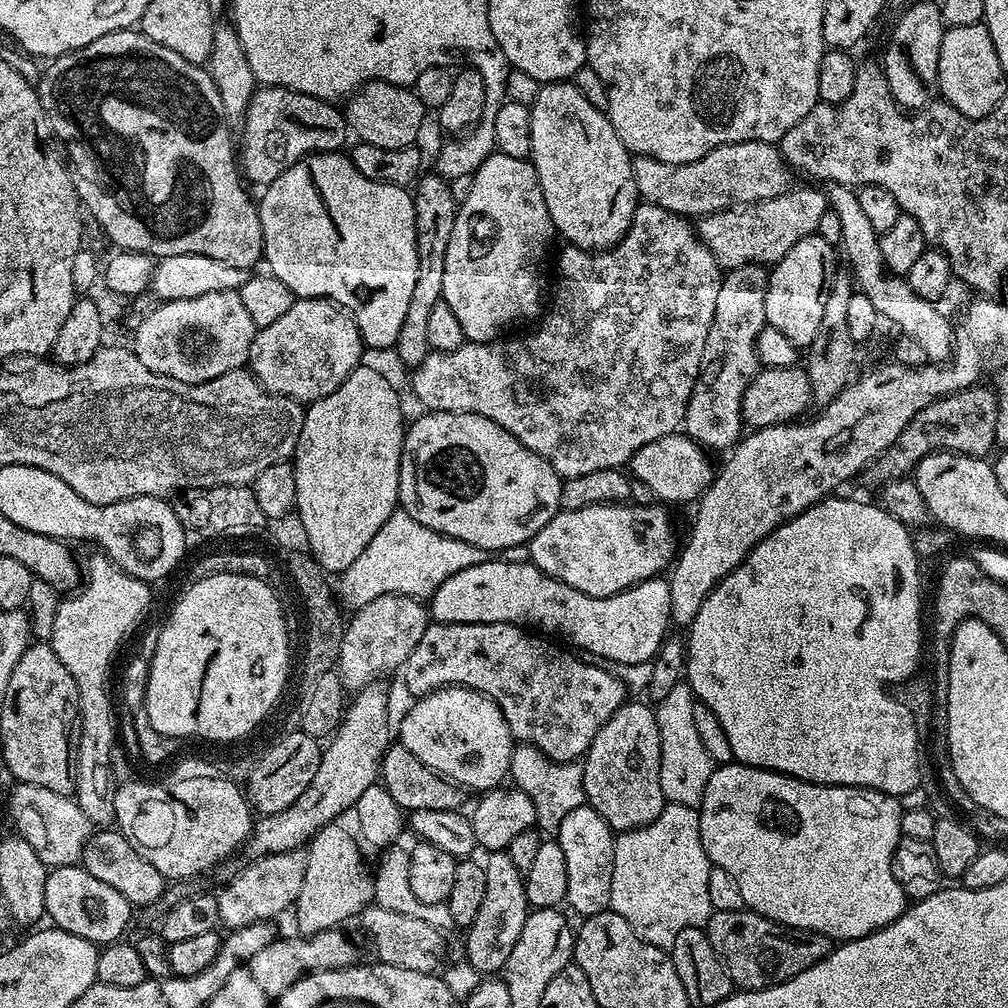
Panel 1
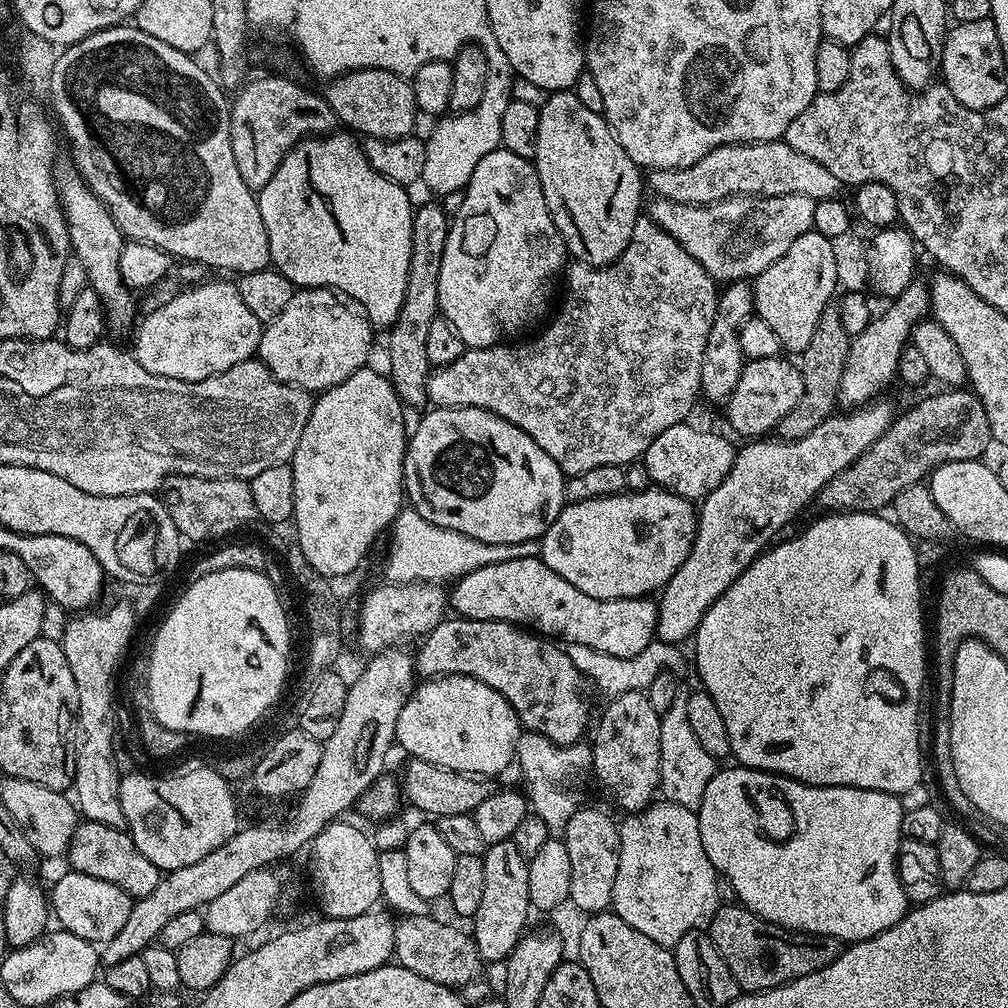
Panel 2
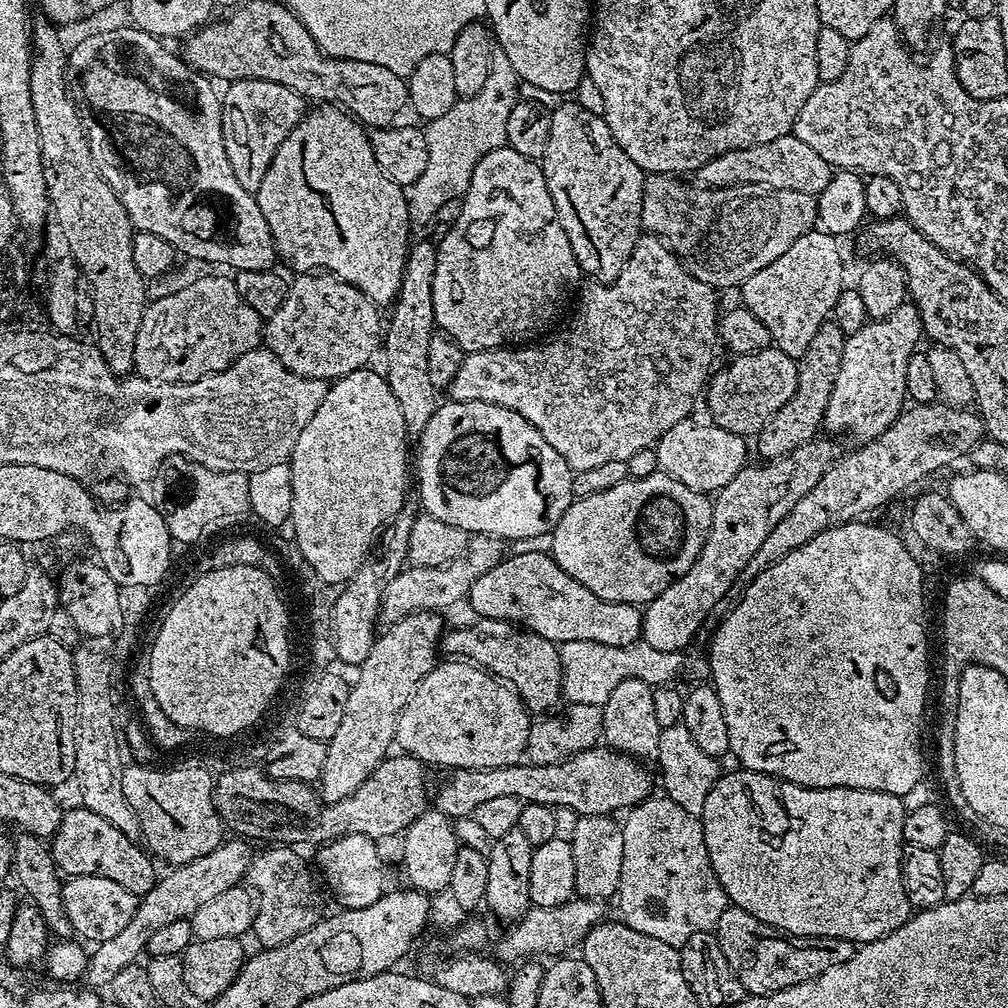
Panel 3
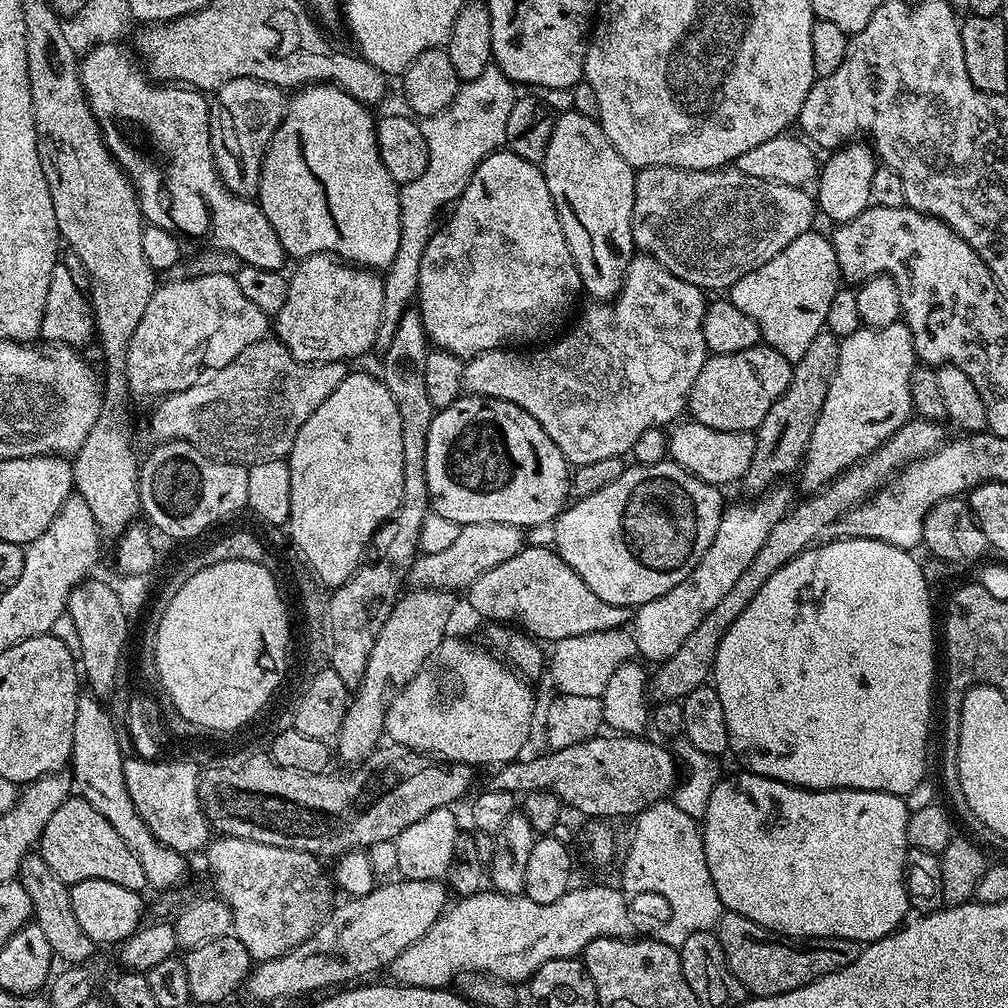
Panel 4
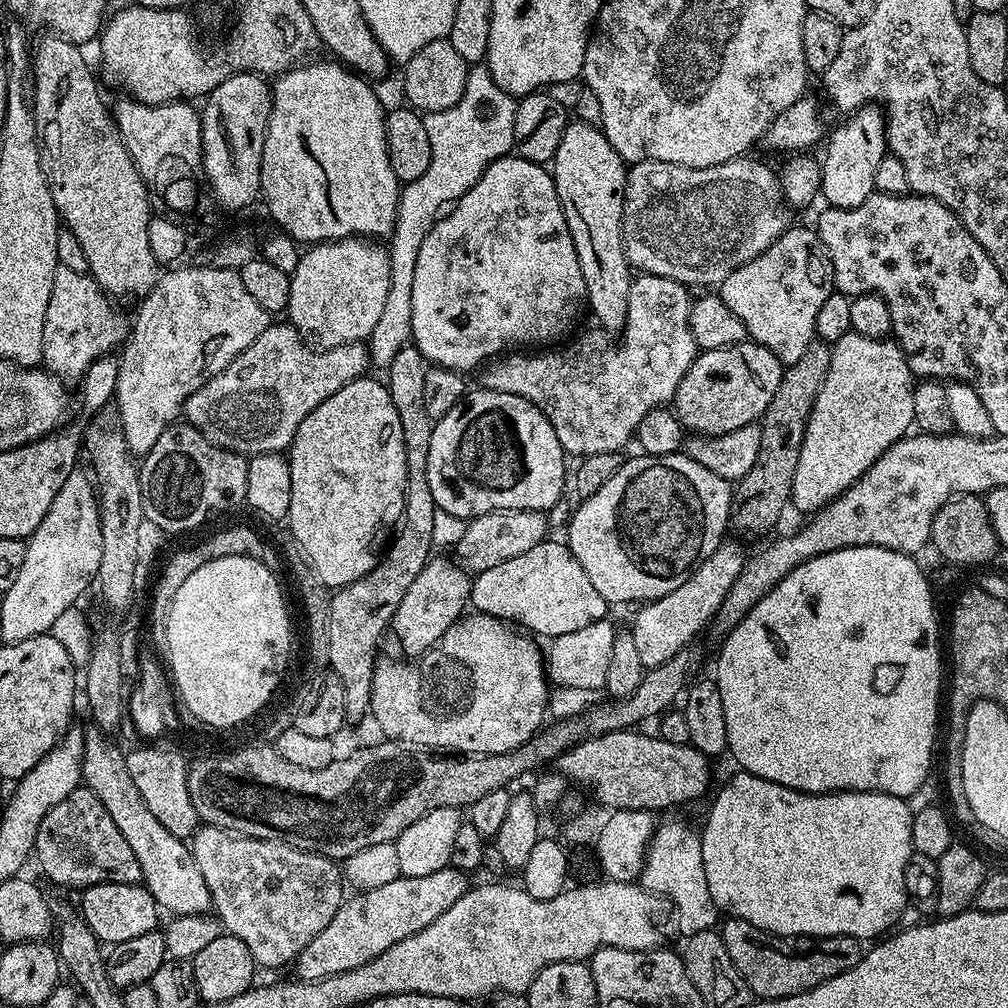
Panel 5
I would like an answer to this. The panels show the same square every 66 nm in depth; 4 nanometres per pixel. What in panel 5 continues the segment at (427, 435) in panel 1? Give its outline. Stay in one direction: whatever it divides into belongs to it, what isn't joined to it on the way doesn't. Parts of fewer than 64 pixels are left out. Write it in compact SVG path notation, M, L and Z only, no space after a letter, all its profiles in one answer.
M483 386L465 391L450 414L435 421L430 434L430 494L434 494L437 508L454 514L465 522L473 516L502 510L530 510L547 513L564 492L564 447L550 426L550 418L542 414L534 402L518 394L506 394Z

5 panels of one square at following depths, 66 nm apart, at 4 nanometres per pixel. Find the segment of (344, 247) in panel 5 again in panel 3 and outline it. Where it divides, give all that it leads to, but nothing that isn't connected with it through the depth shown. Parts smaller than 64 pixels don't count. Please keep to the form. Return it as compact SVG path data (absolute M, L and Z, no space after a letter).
M300 274L289 283L286 302L278 306L273 316L267 317L262 328L262 340L271 352L294 374L335 382L346 374L365 367L372 355L377 355L382 344L381 309L372 303L362 290L339 280L334 274Z

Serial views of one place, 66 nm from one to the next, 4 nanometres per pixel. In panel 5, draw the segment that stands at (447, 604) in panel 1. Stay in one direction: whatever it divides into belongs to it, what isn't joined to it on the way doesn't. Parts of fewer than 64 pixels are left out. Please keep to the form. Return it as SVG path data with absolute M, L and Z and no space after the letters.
M546 538L538 546L526 550L526 554L518 554L518 558L498 562L498 566L490 566L490 570L475 573L471 607L479 615L493 616L546 638L572 634L605 619L610 605L598 590L594 590L594 586L590 586L586 570L578 566L578 558L574 558L567 543L560 541L559 544L552 539Z

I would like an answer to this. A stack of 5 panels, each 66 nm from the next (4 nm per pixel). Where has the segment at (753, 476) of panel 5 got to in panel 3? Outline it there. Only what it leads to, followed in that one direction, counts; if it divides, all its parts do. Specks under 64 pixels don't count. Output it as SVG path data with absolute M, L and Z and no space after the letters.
M831 318L818 326L810 346L806 346L806 354L802 354L798 361L798 386L794 390L794 398L790 398L790 402L786 402L782 410L775 412L770 422L766 422L766 426L762 426L762 430L754 437L755 451L757 448L764 460L776 460L798 450L798 446L817 439L824 426L826 406L830 406L830 390L834 390L834 382L838 379L844 337L844 331Z

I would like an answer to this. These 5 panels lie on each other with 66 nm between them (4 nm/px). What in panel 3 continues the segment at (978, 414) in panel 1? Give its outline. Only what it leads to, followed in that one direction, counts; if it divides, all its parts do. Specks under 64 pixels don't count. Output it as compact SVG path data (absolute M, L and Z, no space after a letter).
M912 404L905 407L899 418L878 438L867 440L865 444L853 447L853 452L845 456L837 455L828 465L826 474L818 478L818 482L808 493L802 494L798 502L790 509L790 514L766 534L762 546L754 553L754 558L742 566L742 574L730 586L727 598L719 600L714 606L711 619L719 622L732 609L733 602L740 599L741 594L778 558L790 554L790 550L798 550L810 542L810 538L818 538L826 530L834 526L842 526L868 518L871 512L884 508L895 496L912 488L923 476L952 464L962 456L967 457L975 444L979 444L985 435L984 421L975 411L966 408L951 408L948 404Z

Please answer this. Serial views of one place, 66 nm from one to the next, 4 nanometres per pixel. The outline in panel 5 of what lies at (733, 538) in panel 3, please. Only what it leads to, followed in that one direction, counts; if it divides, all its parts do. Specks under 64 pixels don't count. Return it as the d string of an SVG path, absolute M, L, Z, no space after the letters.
M720 543L710 558L706 558L678 586L670 590L670 594L662 594L662 598L649 600L644 608L632 620L630 631L634 638L634 647L642 654L645 669L662 666L662 662L670 662L678 650L689 647L692 640L704 627L711 625L716 619L718 606L726 598L730 586L734 586L734 578L744 569L746 551L740 544Z

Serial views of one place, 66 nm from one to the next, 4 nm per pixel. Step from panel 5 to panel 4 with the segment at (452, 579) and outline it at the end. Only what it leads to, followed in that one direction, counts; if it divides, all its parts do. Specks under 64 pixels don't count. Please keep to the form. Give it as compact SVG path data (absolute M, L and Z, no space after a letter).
M427 586L412 591L416 592L408 590L401 595L390 618L386 618L382 630L378 630L374 650L370 650L370 662L366 662L366 674L348 701L338 743L340 756L349 760L349 765L359 764L371 752L376 751L385 735L384 719L388 717L388 705L392 703L394 693L422 671L440 648L440 643L449 635L448 623L452 620L457 597L447 590Z

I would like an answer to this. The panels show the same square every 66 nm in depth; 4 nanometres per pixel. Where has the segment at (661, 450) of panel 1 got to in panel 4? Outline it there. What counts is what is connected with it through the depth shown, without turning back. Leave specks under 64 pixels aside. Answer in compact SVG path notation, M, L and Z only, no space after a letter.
M695 422L684 423L677 423L667 433L667 455L674 463L702 478L702 482L707 484L725 486L724 484L732 484L735 480L736 483L743 481L746 470L750 470L750 458L754 458L756 437L753 433L714 432L710 426Z

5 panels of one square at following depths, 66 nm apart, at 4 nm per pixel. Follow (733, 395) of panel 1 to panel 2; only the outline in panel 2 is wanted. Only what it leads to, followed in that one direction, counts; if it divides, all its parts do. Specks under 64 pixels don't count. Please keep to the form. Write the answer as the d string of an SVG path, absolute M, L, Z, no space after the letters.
M738 280L727 285L728 288L719 293L716 301L715 321L712 323L710 338L706 342L706 354L702 360L702 378L700 390L703 399L713 400L723 405L729 394L738 386L738 378L744 373L746 357L740 345L740 327L753 315L752 284L746 280Z

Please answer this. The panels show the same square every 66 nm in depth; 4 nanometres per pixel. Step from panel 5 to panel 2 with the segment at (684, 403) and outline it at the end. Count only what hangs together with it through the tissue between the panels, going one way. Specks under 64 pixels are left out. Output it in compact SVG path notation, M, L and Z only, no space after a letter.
M783 355L774 358L758 358L748 360L744 366L744 373L738 378L738 386L729 394L726 401L728 408L728 424L744 438L764 438L769 435L794 406L802 398L804 383L799 367L792 364Z

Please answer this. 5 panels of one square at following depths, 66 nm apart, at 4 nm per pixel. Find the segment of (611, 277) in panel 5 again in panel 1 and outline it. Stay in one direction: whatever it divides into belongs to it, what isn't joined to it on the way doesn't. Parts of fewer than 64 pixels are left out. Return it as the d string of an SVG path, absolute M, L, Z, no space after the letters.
M575 83L545 84L539 91L530 100L530 159L542 186L542 198L546 198L546 210L550 210L550 218L557 233L561 237L565 236L568 239L565 241L571 247L587 252L604 252L613 248L628 233L636 213L638 197L632 169L633 153L618 138L607 115L590 106L590 102L582 98L582 90L578 90Z

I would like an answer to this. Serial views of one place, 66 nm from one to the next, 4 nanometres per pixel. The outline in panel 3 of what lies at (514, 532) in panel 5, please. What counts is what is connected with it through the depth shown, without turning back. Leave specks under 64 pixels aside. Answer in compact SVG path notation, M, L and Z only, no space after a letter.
M476 534L469 539L468 545L464 547L464 553L448 564L421 568L405 567L404 571L399 572L386 586L380 603L380 620L384 622L401 620L412 612L443 613L444 608L450 607L451 604L456 604L459 600L461 603L467 597L470 586L474 586L474 582L482 578L486 570L494 570L494 566L498 566L505 555L506 544L500 537Z

